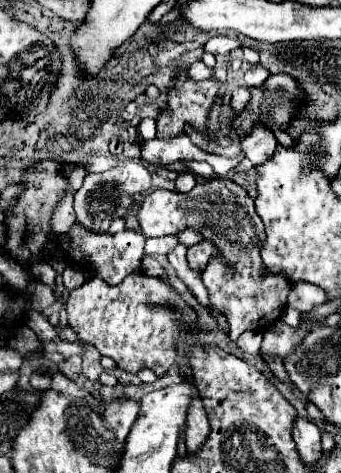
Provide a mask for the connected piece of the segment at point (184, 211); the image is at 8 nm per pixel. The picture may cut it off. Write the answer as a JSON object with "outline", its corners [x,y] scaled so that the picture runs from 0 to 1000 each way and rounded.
{"outline":[[[654,374],[613,378],[601,387],[578,387],[578,395],[566,395],[554,408],[484,400],[449,404],[408,429],[396,459],[425,501],[519,497],[531,484],[566,480],[648,526],[648,539],[613,560],[613,573],[630,577],[630,586],[601,586],[595,598],[613,615],[625,658],[666,666],[677,691],[672,712],[683,725],[707,704],[777,704],[824,674],[853,598],[830,581],[795,581],[789,573],[777,573],[777,581],[760,581],[777,569],[760,539],[777,510],[777,480],[748,446],[742,421],[689,383]]]}

